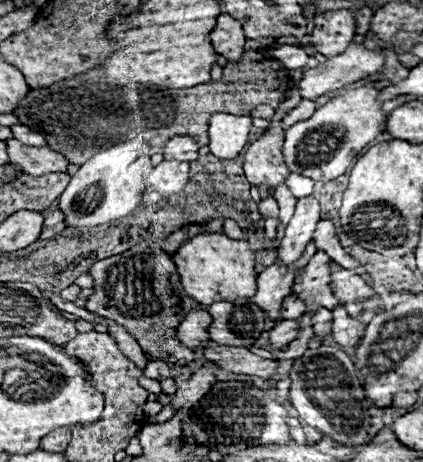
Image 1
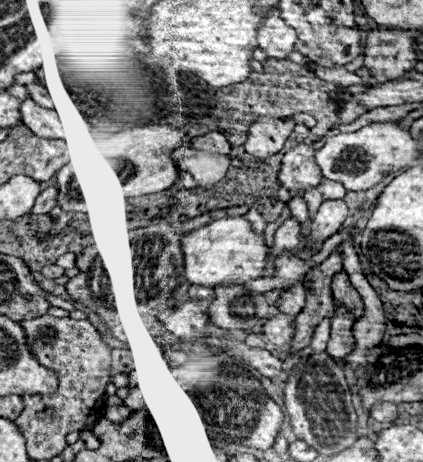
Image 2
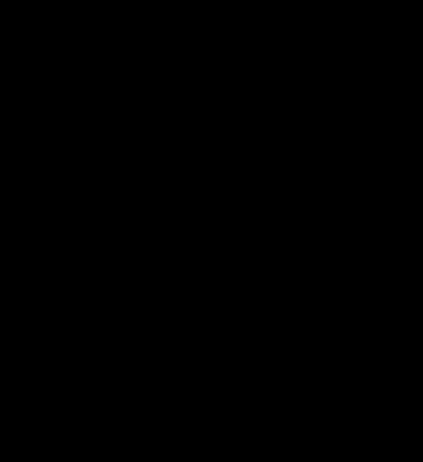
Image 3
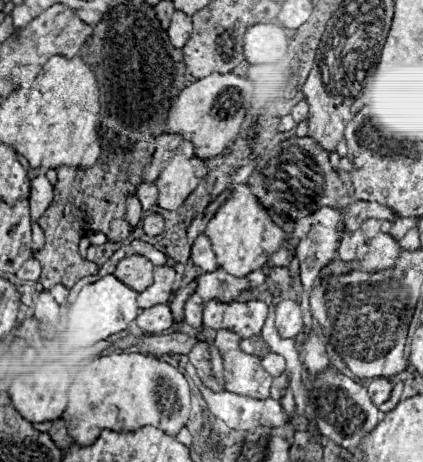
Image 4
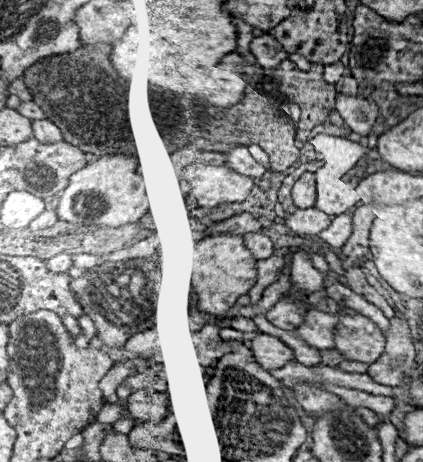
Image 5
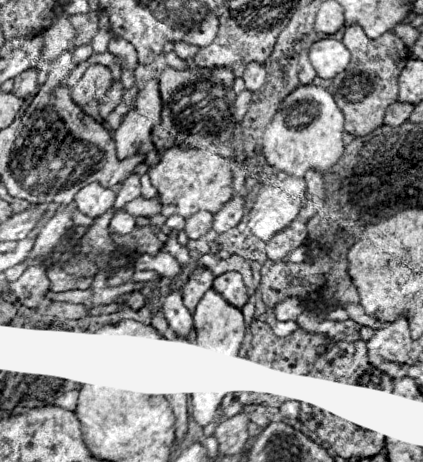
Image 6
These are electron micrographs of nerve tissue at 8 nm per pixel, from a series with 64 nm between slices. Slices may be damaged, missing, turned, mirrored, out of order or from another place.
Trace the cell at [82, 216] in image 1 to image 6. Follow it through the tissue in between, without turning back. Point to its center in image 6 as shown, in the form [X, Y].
[305, 130]

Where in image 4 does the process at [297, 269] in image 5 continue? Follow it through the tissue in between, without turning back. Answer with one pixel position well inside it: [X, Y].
[246, 320]

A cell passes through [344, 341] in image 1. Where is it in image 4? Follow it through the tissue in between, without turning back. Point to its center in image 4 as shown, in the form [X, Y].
[244, 375]

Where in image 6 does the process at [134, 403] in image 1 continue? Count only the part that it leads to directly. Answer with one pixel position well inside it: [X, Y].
[148, 3]

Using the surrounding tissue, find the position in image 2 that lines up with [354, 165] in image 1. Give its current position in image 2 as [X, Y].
[389, 183]

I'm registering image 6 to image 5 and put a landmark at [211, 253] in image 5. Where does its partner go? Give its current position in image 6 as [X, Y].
[214, 184]

